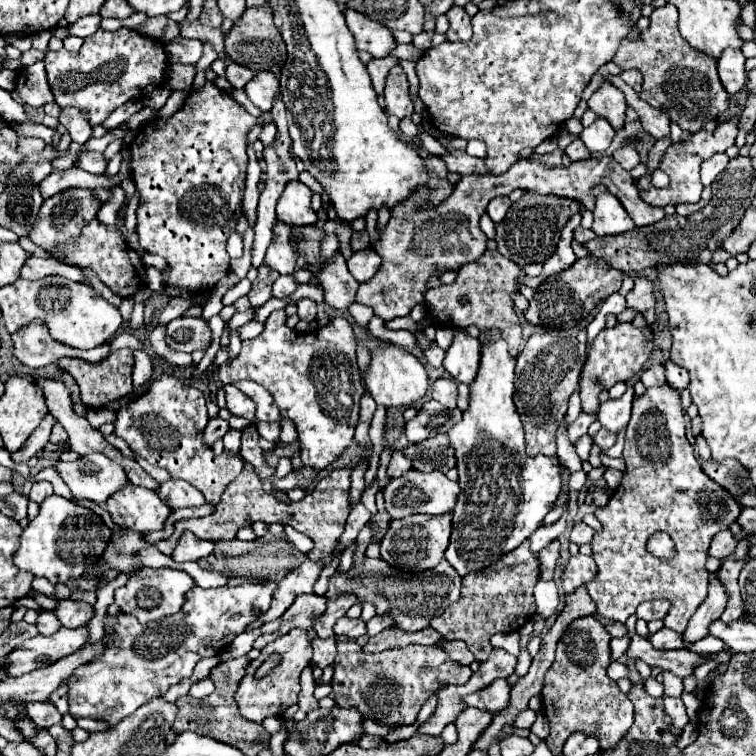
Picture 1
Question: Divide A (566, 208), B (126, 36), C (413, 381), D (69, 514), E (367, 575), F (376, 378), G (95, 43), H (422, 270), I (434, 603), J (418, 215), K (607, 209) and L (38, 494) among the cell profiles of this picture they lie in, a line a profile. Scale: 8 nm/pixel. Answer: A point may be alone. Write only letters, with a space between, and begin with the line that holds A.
A
B G
C F
D
E I
H J
K
L

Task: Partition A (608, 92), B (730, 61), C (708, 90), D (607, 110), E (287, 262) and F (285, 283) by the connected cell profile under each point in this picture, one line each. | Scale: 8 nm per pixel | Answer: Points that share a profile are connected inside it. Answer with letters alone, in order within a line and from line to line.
A D
B
C
E
F

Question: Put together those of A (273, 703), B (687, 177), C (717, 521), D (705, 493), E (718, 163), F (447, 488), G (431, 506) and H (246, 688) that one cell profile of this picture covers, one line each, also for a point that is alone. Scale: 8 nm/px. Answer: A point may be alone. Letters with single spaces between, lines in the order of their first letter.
A H
B
C D
E
F G

